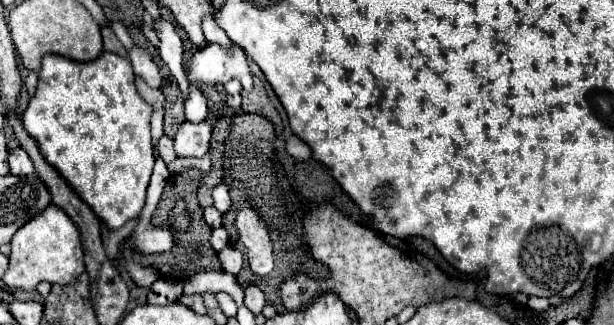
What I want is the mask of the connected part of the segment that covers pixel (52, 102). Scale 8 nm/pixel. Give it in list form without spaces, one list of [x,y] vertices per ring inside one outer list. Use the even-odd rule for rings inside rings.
[[[102,52],[92,62],[74,62],[58,54],[48,54],[42,58],[36,94],[22,116],[24,128],[38,142],[42,156],[84,196],[86,204],[92,204],[100,220],[112,230],[140,216],[154,168],[154,150],[150,142],[152,106],[138,94],[134,80],[130,60],[112,52]]]

